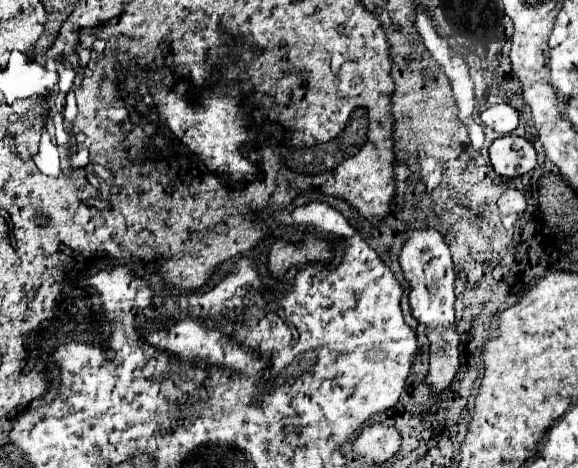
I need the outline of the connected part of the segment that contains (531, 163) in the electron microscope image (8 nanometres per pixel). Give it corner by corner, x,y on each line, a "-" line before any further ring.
519,136
497,138
491,144
489,154
495,172
505,178
519,178
531,172
537,164
537,152
533,144

